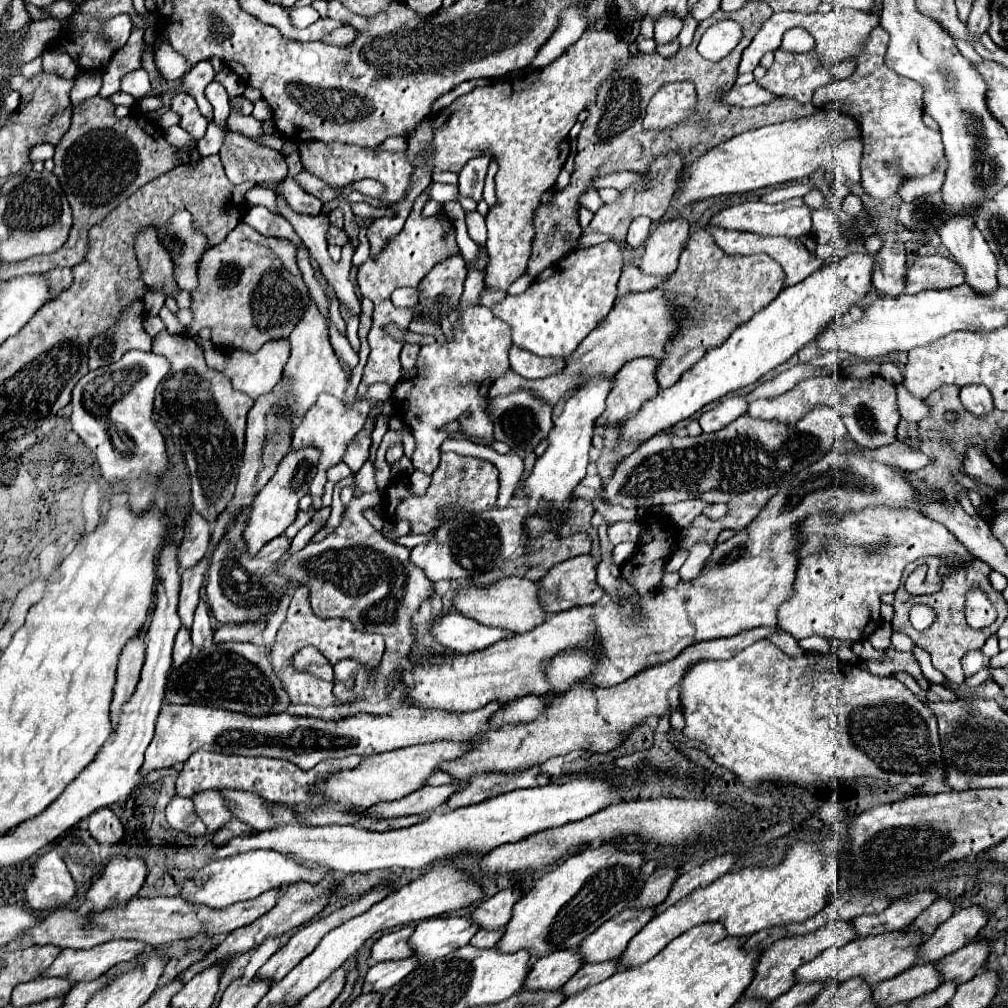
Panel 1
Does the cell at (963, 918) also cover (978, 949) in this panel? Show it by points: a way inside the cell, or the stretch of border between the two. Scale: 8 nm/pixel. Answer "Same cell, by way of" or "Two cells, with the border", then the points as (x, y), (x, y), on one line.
Two cells, with the border (938, 963), (945, 956), (957, 952), (959, 948), (963, 948), (963, 946), (970, 944), (979, 937)

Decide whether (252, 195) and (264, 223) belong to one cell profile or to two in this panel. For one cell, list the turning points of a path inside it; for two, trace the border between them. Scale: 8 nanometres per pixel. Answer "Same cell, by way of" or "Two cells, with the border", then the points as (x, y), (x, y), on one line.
Two cells, with the border (247, 207), (261, 205), (268, 208), (268, 210), (271, 211), (273, 214), (277, 216), (281, 215)

